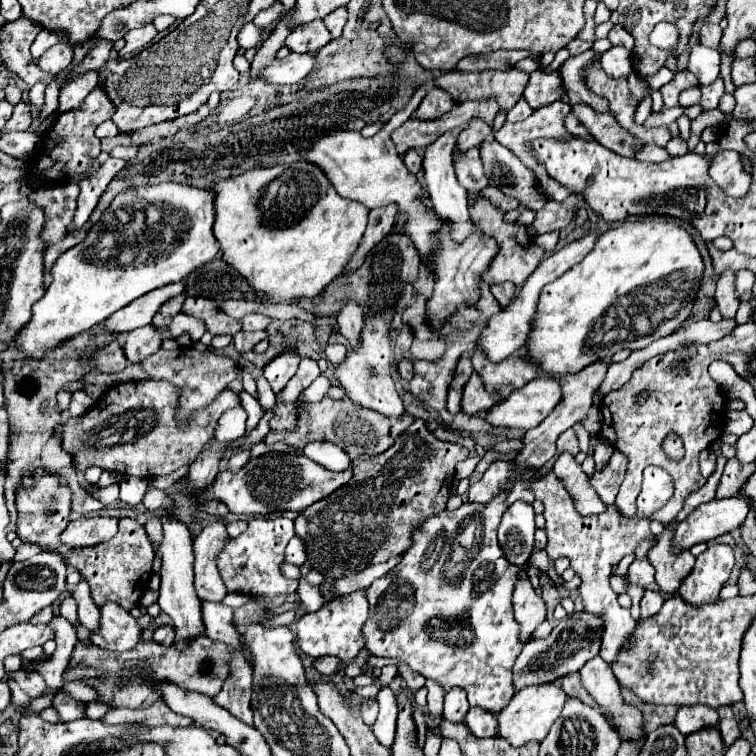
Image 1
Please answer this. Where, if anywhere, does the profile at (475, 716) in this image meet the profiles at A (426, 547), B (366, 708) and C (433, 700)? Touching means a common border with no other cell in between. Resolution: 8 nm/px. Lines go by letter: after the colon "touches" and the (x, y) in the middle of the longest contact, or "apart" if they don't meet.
A: touches (484, 709)
B: apart
C: apart

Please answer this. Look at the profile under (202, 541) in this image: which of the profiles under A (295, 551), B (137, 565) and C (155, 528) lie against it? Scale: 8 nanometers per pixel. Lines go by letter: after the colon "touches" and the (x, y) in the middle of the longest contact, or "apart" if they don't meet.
A: apart
B: apart
C: apart

